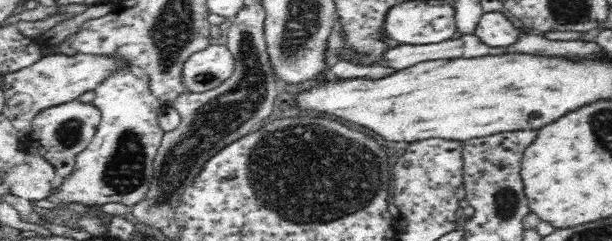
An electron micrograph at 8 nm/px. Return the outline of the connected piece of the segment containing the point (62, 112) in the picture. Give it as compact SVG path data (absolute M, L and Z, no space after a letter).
M78 100L68 102L39 112L33 120L31 133L26 142L55 167L57 176L62 180L67 179L74 172L76 156L88 148L100 121L101 114L91 103L82 103Z

